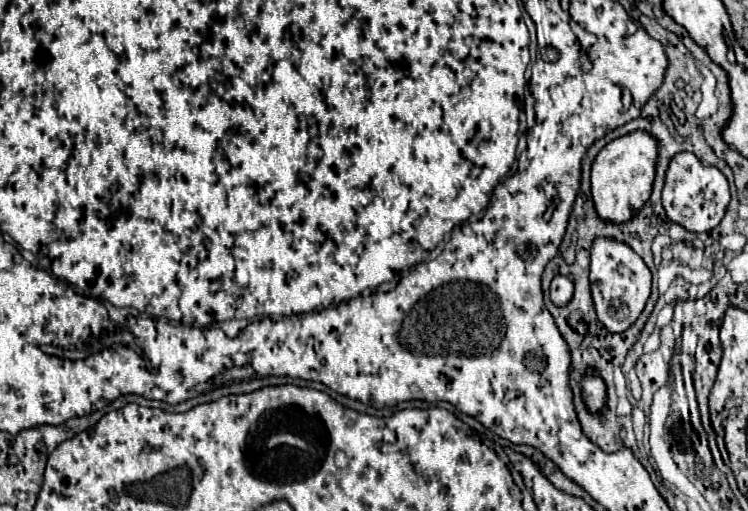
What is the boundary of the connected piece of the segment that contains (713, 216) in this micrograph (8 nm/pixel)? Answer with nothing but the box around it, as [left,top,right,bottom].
[662,151,730,233]

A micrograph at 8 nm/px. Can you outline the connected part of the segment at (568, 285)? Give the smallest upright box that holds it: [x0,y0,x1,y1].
[550,275,574,305]

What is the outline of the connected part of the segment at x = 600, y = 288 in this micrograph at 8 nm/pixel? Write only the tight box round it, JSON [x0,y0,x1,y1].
[590,239,650,333]

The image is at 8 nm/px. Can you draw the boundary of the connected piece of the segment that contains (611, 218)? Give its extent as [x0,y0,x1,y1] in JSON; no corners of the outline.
[592,131,658,223]

